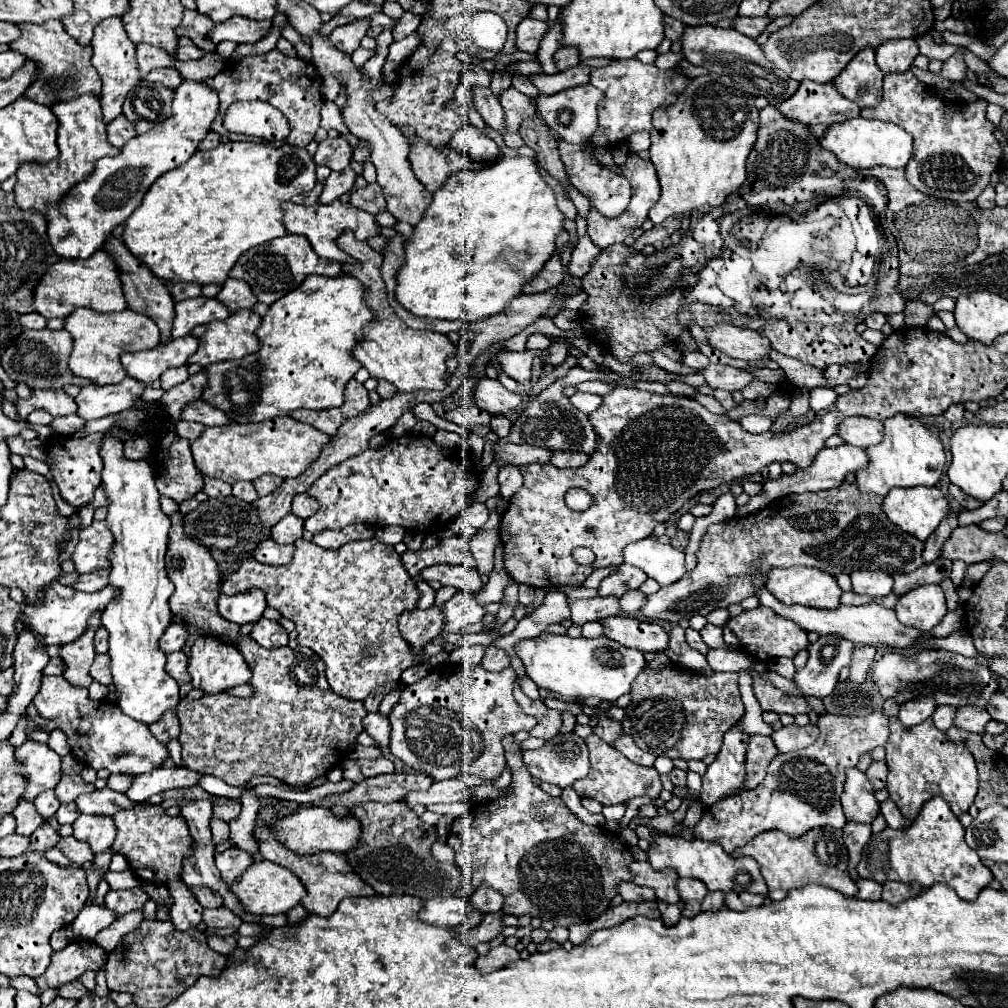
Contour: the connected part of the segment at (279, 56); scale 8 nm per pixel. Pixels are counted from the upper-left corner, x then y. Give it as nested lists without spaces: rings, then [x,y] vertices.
[[[272,49],[270,53],[242,57],[240,61],[230,61],[228,65],[232,65],[232,67],[220,71],[214,77],[204,79],[204,83],[210,89],[214,89],[220,97],[220,109],[218,109],[218,117],[212,123],[212,131],[220,133],[222,137],[228,137],[228,131],[222,127],[222,117],[224,117],[226,109],[234,101],[258,99],[258,101],[270,103],[288,119],[290,129],[292,129],[292,133],[288,137],[290,145],[308,147],[308,143],[314,139],[314,133],[320,127],[320,107],[322,107],[322,95],[320,95],[322,77],[318,77],[318,69],[314,69],[312,61],[292,59],[292,57],[286,57],[284,53],[280,53],[278,49]]]

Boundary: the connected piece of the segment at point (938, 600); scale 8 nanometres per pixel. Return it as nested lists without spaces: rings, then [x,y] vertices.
[[[922,585],[918,589],[912,589],[910,593],[904,593],[898,599],[894,611],[902,625],[928,633],[942,621],[948,609],[940,585]]]

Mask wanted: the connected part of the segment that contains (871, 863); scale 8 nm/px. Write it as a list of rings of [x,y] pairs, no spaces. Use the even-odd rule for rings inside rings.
[[[942,797],[934,799],[922,805],[918,817],[908,829],[894,831],[886,827],[884,831],[874,833],[862,851],[862,859],[856,871],[862,879],[872,879],[878,883],[918,881],[924,887],[932,887],[934,883],[946,883],[958,893],[960,899],[974,901],[976,895],[992,881],[992,873],[988,867],[982,865],[980,859],[976,859],[974,849],[966,845],[965,828],[952,813],[950,805]],[[934,799],[938,801],[932,803]]]

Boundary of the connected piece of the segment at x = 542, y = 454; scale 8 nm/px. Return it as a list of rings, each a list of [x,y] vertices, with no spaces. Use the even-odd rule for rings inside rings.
[[[506,443],[504,447],[502,445],[494,445],[494,453],[506,465],[528,465],[528,463],[548,463],[552,459],[554,451],[544,449],[544,447]]]

